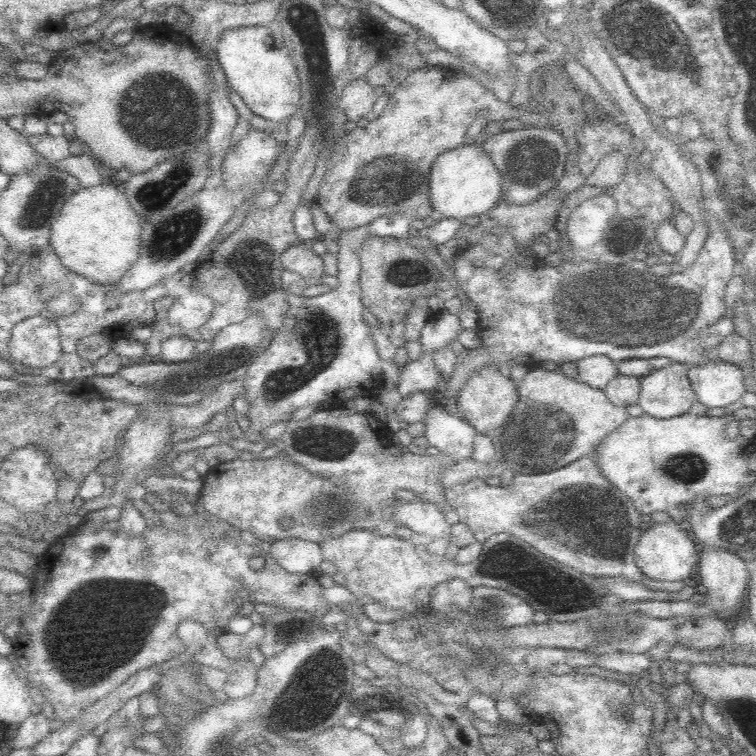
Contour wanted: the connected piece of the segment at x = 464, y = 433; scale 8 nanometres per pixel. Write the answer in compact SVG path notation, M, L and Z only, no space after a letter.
M436 404L436 408L432 408L430 418L426 418L424 424L428 444L436 446L440 454L448 454L456 462L472 458L474 438L478 432L466 420L462 422L456 414L440 410L440 406Z

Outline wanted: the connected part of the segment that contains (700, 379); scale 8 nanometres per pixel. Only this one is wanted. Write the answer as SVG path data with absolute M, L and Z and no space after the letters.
M718 360L700 362L688 368L688 378L696 392L698 402L702 402L708 410L726 408L728 404L742 400L746 394L744 372L736 364L726 364Z

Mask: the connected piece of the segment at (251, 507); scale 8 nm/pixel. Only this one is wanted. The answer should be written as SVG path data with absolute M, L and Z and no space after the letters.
M280 450L274 458L238 456L232 462L212 464L212 470L204 476L200 498L204 502L204 510L208 516L218 518L240 532L250 532L256 536L256 540L260 540L262 544L266 540L266 544L270 546L286 538L298 538L298 540L310 540L322 544L324 540L340 538L346 536L350 530L356 530L356 518L360 516L356 498L348 494L344 486L340 486L332 478L310 474L304 466L292 462L284 450Z

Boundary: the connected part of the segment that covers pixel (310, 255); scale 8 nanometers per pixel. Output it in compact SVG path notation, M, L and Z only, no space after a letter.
M302 240L284 250L282 268L288 272L296 272L296 274L304 276L306 282L310 276L314 286L322 286L322 278L326 276L322 256L314 254L314 250L310 248L310 242L302 242Z

